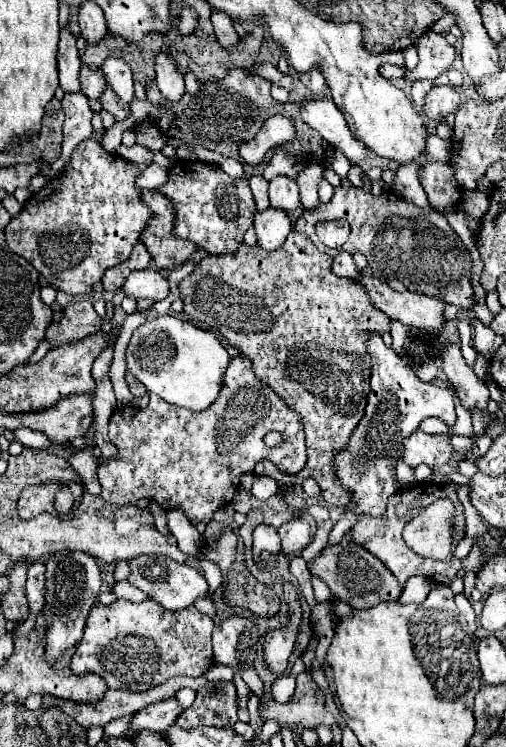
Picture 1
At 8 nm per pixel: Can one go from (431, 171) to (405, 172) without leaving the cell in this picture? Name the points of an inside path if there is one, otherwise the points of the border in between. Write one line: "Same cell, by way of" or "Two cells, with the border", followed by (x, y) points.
Two cells, with the border (421, 162), (422, 167), (419, 175), (420, 184), (422, 185), (423, 191), (426, 193), (426, 196), (430, 201), (431, 207)

